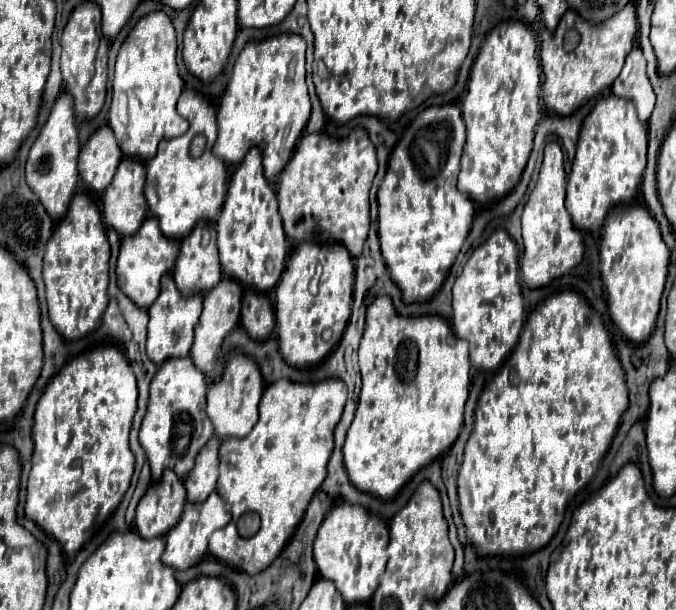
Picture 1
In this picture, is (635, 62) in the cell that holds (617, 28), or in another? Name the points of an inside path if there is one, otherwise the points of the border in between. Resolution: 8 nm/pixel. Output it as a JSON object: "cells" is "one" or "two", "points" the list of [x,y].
{"cells":"two","points":[[609,92],[613,82],[621,73],[626,55],[637,42]]}

